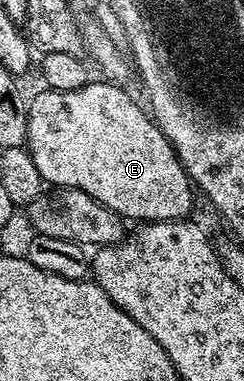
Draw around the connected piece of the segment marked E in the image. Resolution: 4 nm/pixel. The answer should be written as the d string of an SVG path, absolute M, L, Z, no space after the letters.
M90 81L87 85L83 85L79 89L71 89L70 91L51 91L41 89L34 99L28 100L28 121L27 121L27 150L31 158L35 161L35 169L39 169L42 180L46 184L53 187L74 187L75 189L83 189L83 193L87 193L91 197L95 197L95 201L99 201L107 209L111 209L115 214L124 217L126 220L141 219L145 223L162 223L163 221L171 221L172 219L185 219L188 211L193 207L193 195L195 196L195 187L190 180L189 174L185 171L185 167L181 164L180 157L175 153L175 149L169 144L169 138L157 128L156 122L151 118L150 112L145 111L128 95L124 90L124 86L108 81Z

